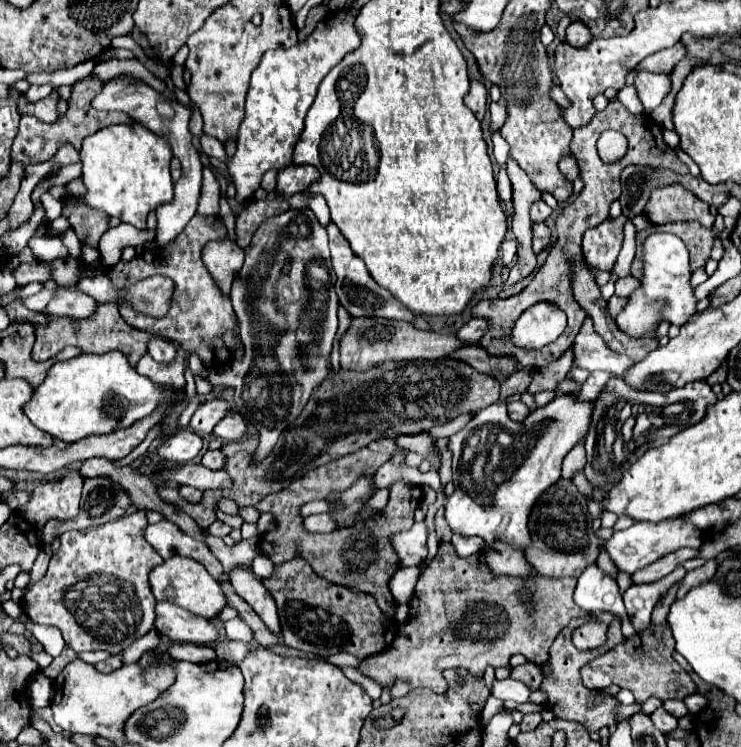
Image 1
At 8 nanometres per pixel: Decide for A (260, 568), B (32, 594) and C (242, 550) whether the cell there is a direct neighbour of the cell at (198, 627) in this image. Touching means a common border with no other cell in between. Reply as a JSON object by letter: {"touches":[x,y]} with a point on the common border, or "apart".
{"A":"apart","B":{"touches":[155,613]},"C":"apart"}

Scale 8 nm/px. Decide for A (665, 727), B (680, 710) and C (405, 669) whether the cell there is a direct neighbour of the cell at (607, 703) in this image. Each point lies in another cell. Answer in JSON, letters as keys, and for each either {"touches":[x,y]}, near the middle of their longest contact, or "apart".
{"A":"apart","B":"apart","C":{"touches":[556,637]}}

